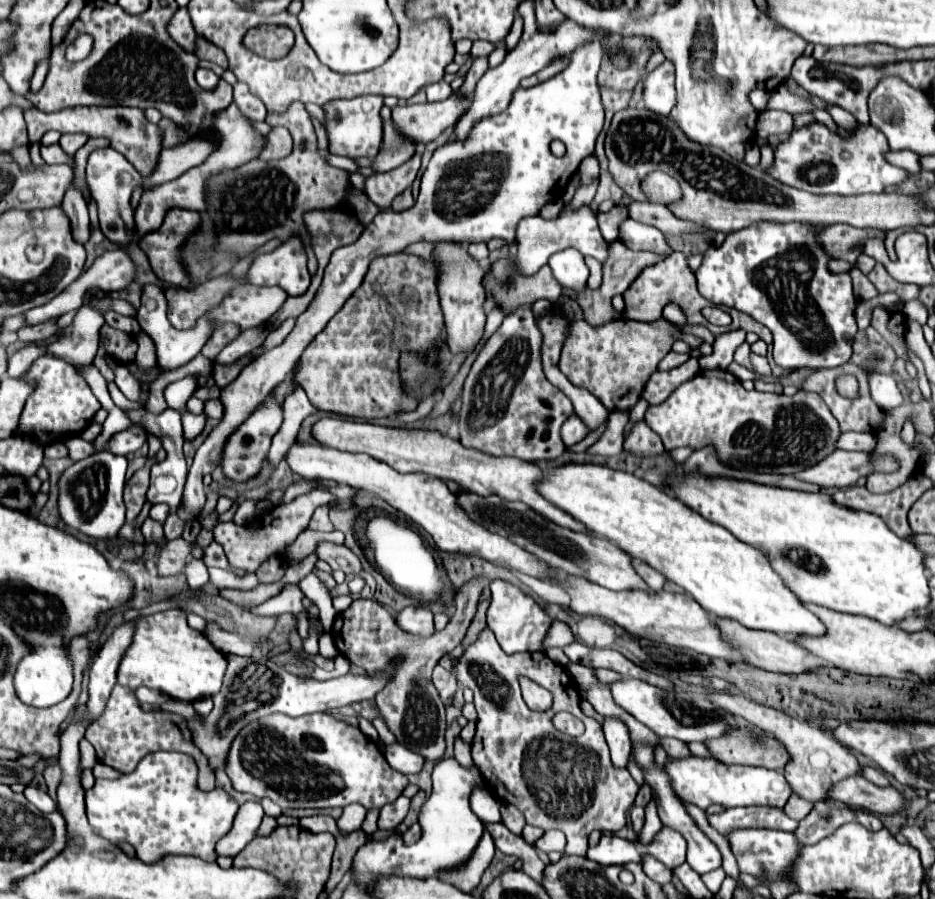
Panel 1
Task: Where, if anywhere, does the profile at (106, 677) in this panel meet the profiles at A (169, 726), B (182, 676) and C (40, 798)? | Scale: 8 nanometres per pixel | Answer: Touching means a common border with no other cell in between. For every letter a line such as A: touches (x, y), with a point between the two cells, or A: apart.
A: touches (105, 706)
B: touches (124, 650)
C: apart

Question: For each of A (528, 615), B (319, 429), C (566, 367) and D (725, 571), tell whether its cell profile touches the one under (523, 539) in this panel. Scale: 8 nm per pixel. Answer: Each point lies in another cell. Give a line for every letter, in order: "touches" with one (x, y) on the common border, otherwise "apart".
A: apart
B: touches (530, 507)
C: apart
D: touches (611, 542)

